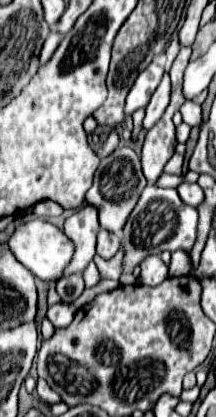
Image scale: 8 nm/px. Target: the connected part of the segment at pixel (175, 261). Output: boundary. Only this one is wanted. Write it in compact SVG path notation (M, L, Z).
M178 249L172 253L172 261L170 261L170 277L182 277L182 275L190 275L192 271L192 259L190 253L184 249Z

